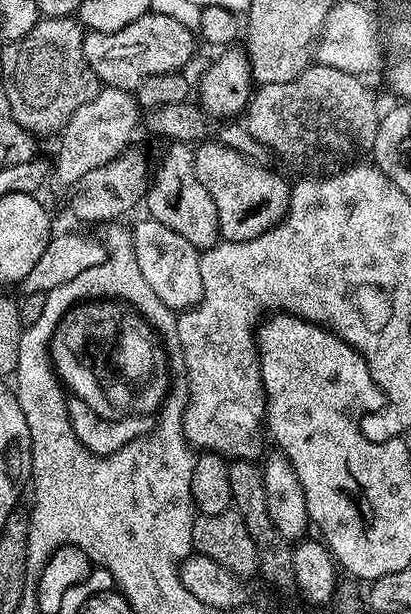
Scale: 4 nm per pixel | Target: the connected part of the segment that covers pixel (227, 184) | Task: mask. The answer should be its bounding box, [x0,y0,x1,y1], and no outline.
[195,140,291,242]

